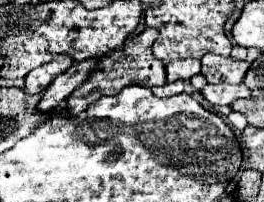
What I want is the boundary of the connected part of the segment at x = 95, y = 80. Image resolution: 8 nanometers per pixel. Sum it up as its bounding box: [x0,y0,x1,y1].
[68,27,166,115]

